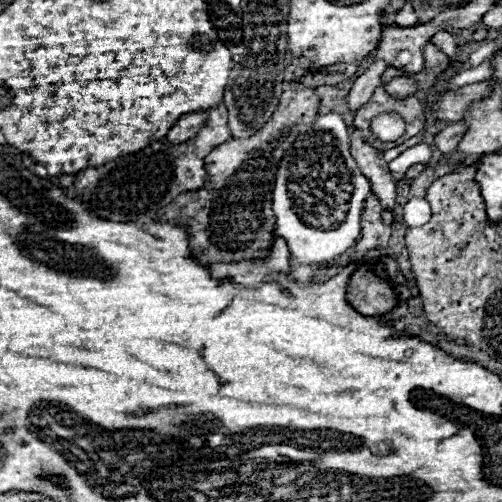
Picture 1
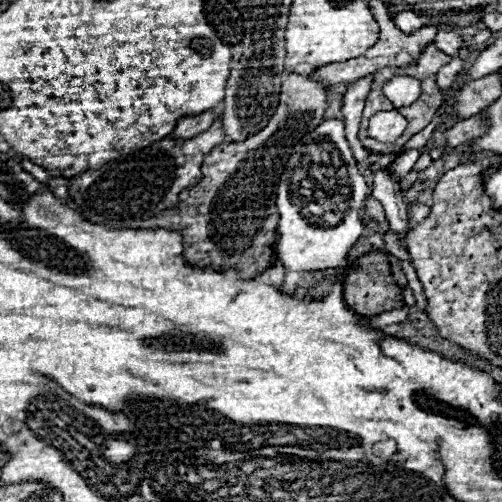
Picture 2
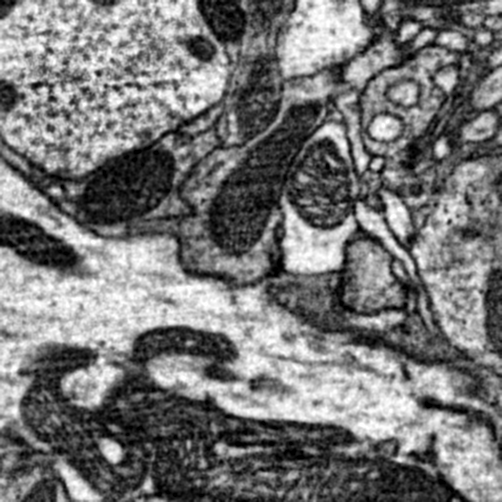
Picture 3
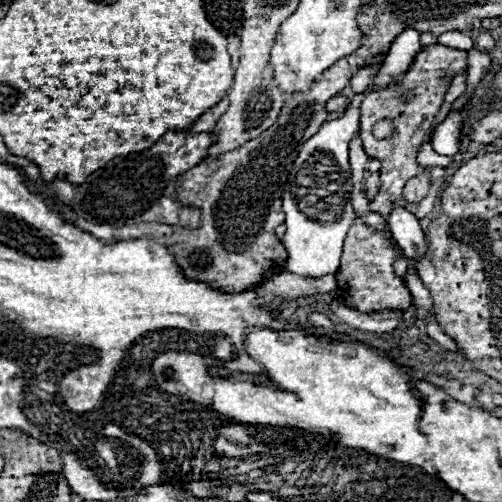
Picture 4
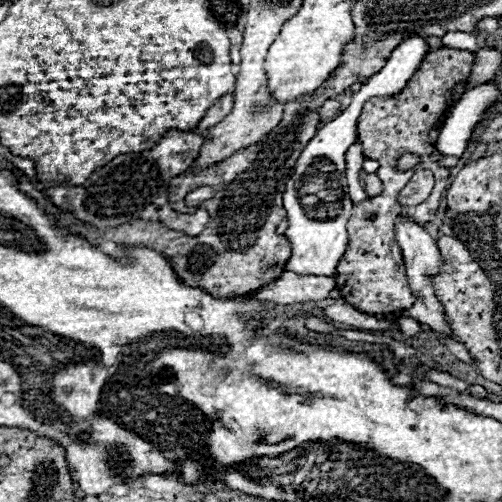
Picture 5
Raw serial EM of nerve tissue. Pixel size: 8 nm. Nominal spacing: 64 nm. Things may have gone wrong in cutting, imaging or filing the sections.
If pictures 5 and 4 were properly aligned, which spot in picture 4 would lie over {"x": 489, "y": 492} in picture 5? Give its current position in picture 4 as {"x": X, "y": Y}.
{"x": 489, "y": 492}

